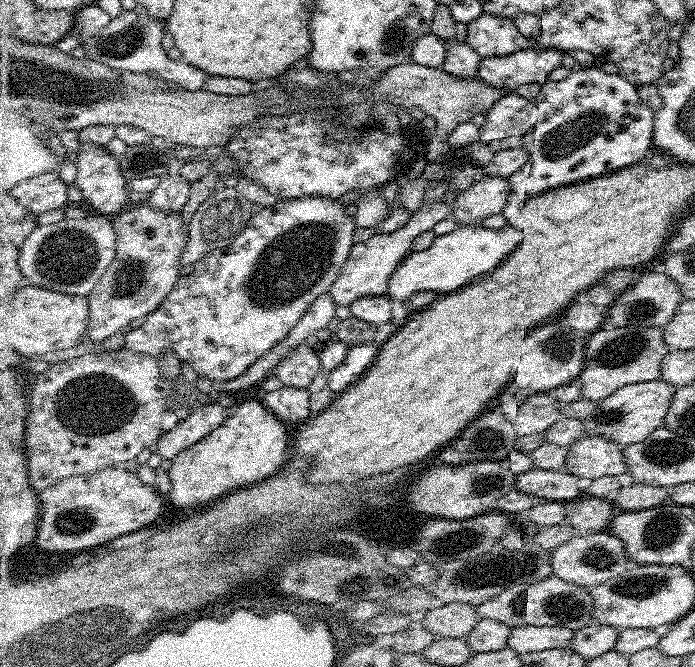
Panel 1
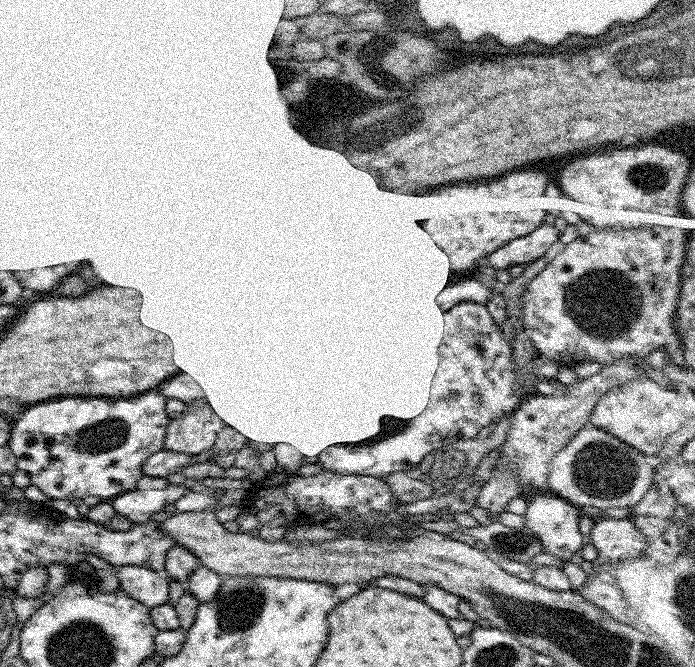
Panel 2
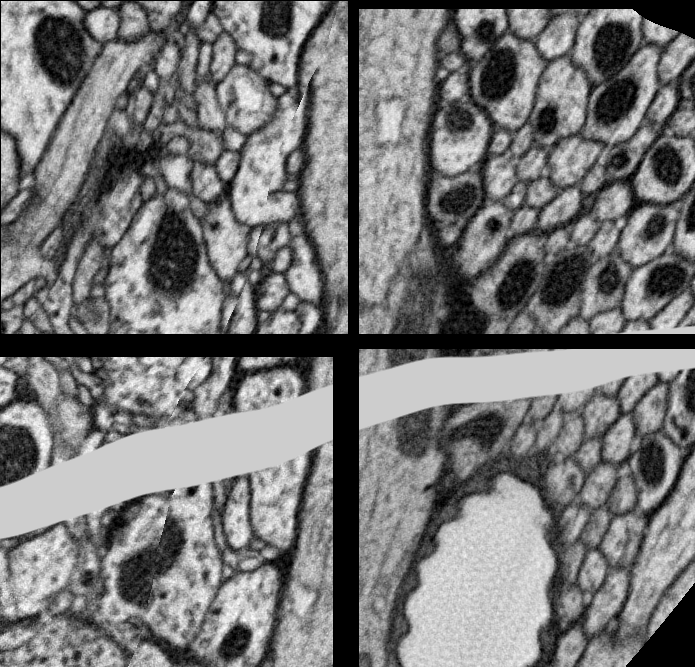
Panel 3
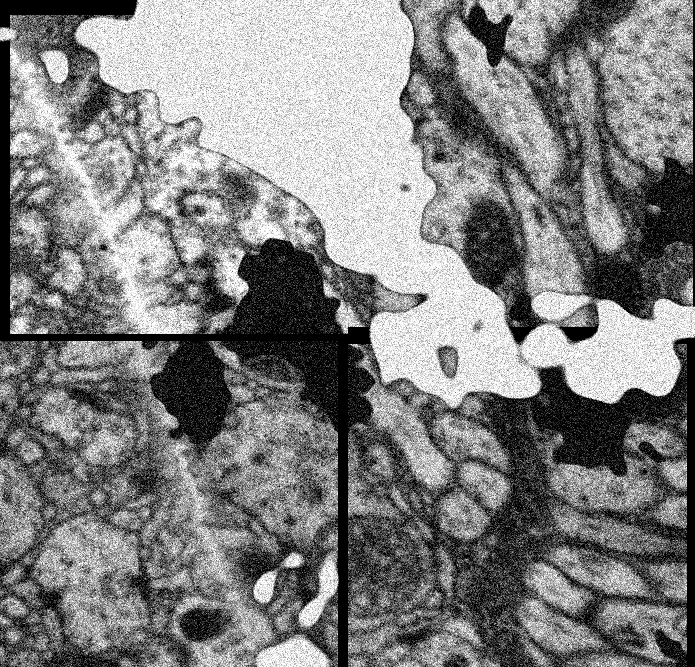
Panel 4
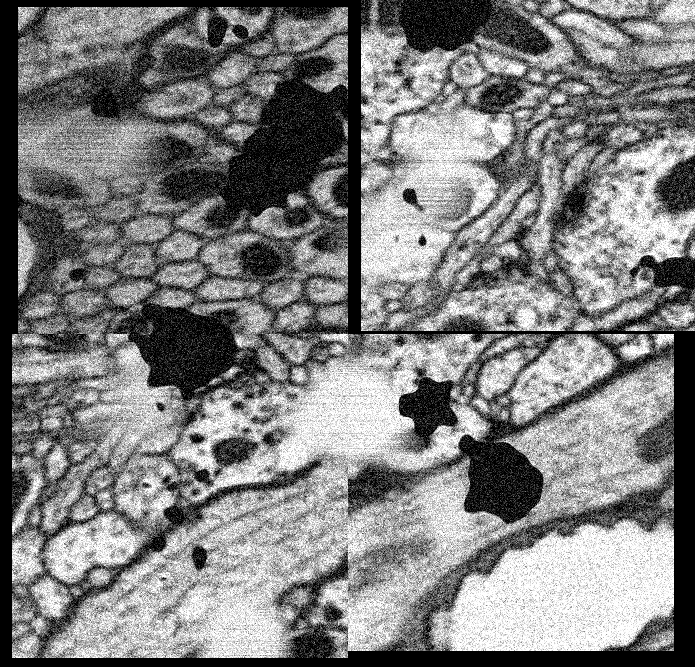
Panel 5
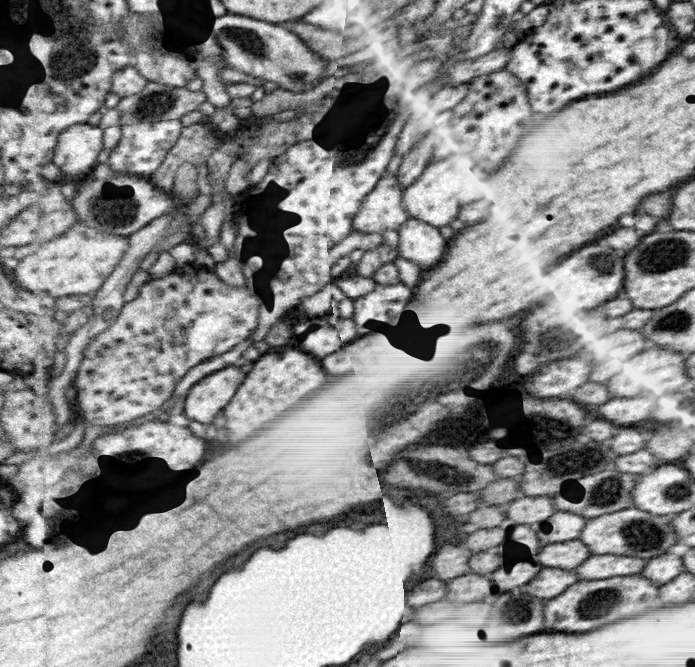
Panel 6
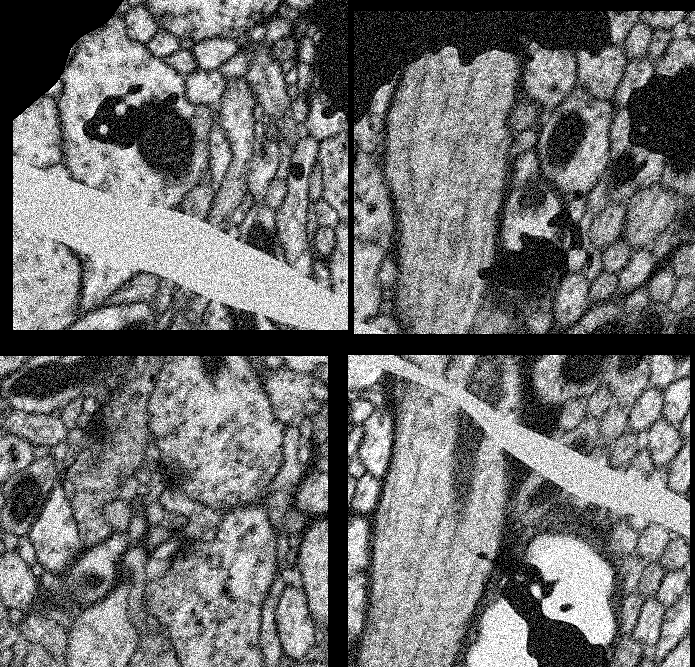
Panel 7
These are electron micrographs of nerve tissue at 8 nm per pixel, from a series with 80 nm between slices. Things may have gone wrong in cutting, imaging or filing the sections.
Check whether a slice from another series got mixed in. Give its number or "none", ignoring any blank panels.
4

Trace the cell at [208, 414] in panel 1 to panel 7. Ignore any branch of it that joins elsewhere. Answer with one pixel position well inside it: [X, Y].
[296, 626]

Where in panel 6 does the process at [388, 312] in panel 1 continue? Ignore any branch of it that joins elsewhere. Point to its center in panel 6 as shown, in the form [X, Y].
[421, 242]

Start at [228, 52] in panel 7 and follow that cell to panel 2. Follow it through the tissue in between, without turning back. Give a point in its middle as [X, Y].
[145, 585]

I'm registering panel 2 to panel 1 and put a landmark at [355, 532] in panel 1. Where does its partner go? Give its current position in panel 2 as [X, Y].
[377, 99]

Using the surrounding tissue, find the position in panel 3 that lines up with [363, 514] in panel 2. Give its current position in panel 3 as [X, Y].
[86, 220]

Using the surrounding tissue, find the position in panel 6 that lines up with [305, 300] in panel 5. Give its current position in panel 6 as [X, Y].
[680, 576]

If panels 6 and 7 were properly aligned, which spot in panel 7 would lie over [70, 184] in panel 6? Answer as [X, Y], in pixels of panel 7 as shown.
[35, 606]

